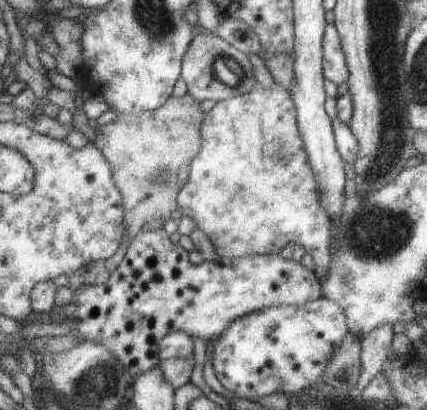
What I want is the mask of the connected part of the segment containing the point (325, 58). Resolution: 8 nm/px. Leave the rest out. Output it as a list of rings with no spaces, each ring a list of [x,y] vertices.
[[[326,23],[321,38],[321,67],[323,78],[337,86],[346,83],[348,69],[340,46],[339,34],[333,23]]]

